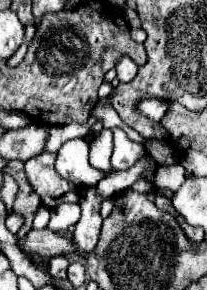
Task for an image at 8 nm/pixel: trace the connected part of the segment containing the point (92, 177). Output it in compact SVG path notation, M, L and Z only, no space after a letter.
M84 139L66 141L56 153L56 173L64 179L72 181L74 185L88 187L104 179L108 173L94 169L88 163L88 143Z

